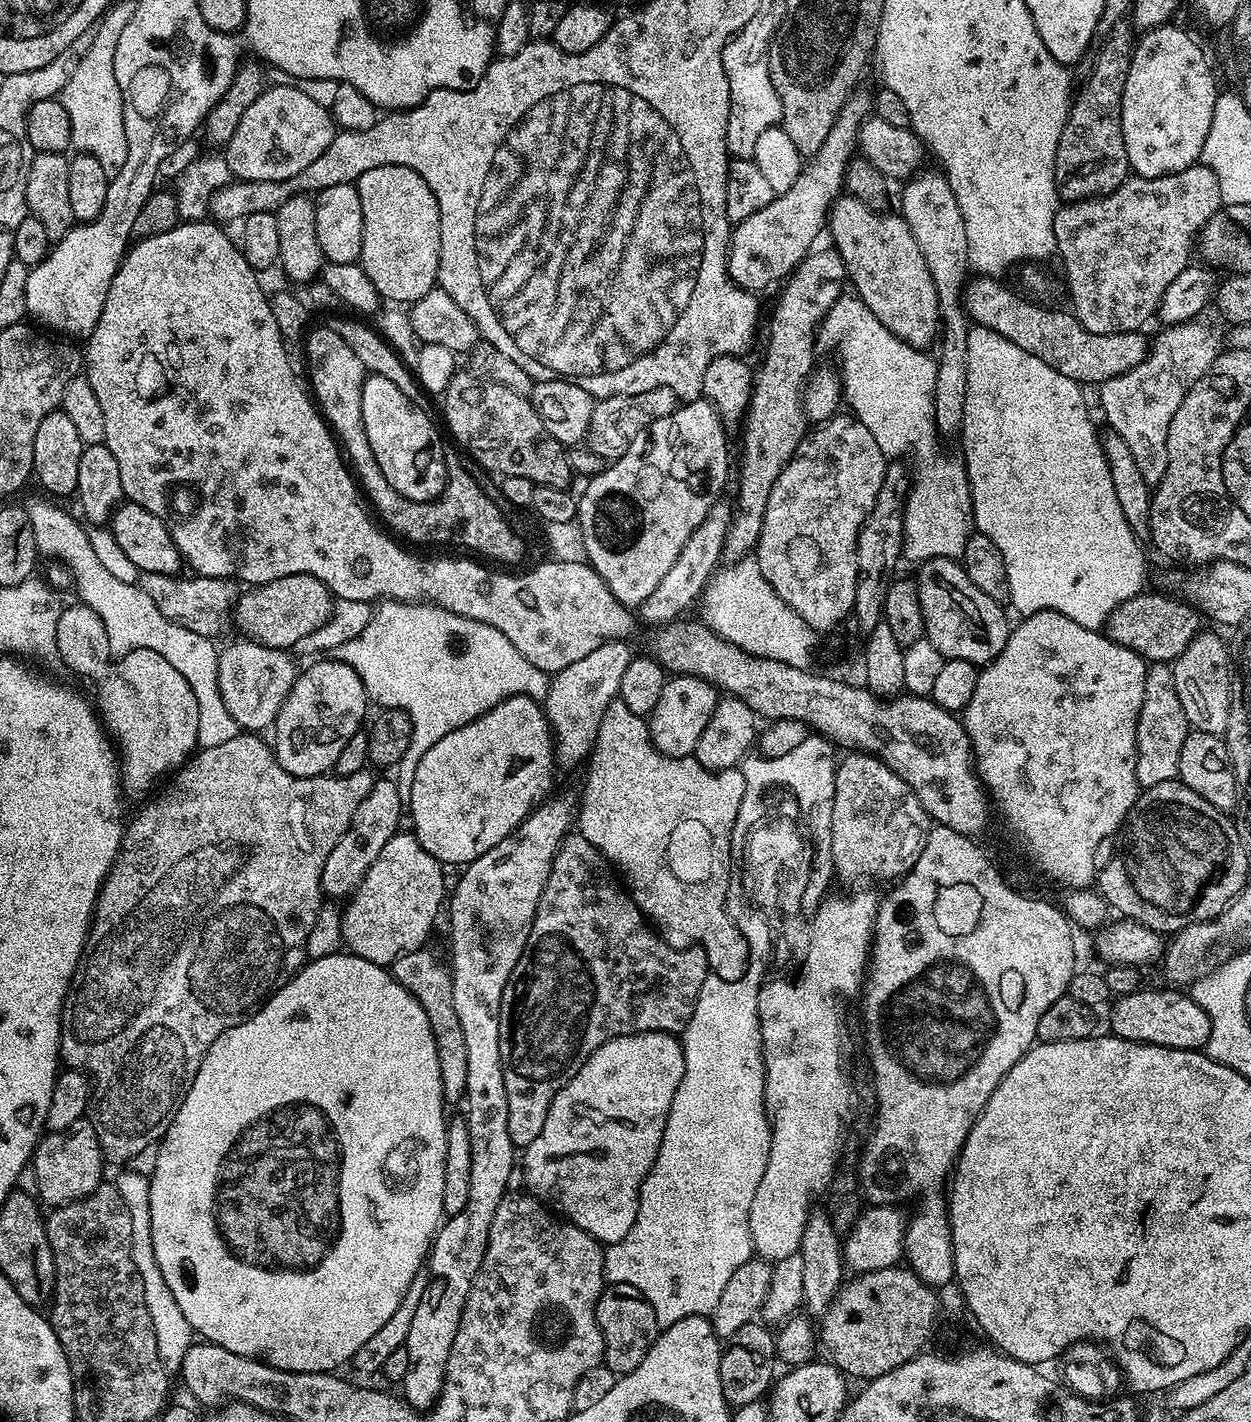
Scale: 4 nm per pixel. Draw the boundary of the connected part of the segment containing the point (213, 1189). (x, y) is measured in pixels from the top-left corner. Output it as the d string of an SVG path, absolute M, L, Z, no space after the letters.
M341 950L341 951L338 951L338 952L336 952L336 953L335 953L335 954L334 954L334 955L333 955L333 956L330 956L330 957L322 957L322 958L318 958L318 959L317 959L317 960L311 960L311 959L309 959L309 960L308 960L308 961L307 961L307 963L305 963L305 965L304 965L304 967L303 967L303 968L301 968L301 969L300 969L300 971L299 971L299 972L297 972L297 973L296 973L296 975L294 975L294 976L291 976L291 977L290 977L290 979L288 979L288 981L287 981L287 982L285 982L285 983L284 983L284 985L283 985L283 986L282 986L282 987L281 987L281 988L277 988L277 989L275 989L275 991L273 991L273 992L272 992L272 993L271 993L271 995L269 995L269 997L268 997L268 999L267 999L267 1000L265 1000L265 1001L264 1001L264 1003L263 1003L263 1004L261 1004L261 1005L260 1005L260 1007L259 1007L259 1008L257 1008L257 1009L255 1009L255 1011L253 1011L253 1012L252 1012L252 1013L251 1013L251 1015L249 1015L249 1016L248 1016L248 1017L247 1017L247 1018L245 1018L245 1019L244 1019L244 1021L243 1021L243 1022L242 1022L242 1023L240 1023L240 1024L235 1024L235 1025L234 1025L234 1026L233 1026L233 1027L232 1027L232 1028L231 1028L231 1029L230 1029L230 1030L226 1030L226 1031L225 1031L225 1032L224 1032L224 1033L222 1033L222 1035L220 1035L220 1037L218 1037L218 1039L217 1039L217 1040L215 1040L215 1041L214 1041L214 1043L213 1043L213 1044L212 1044L212 1045L211 1045L211 1046L210 1046L210 1050L209 1050L209 1051L208 1051L208 1053L206 1053L206 1054L205 1054L205 1055L204 1055L204 1057L203 1057L203 1058L202 1058L202 1066L201 1066L201 1067L200 1067L200 1069L199 1069L199 1070L198 1070L198 1074L197 1074L197 1075L196 1075L196 1077L195 1077L195 1078L194 1078L194 1082L193 1082L193 1083L192 1083L192 1085L190 1085L190 1086L189 1086L189 1088L188 1088L188 1093L186 1093L186 1095L184 1095L184 1097L182 1097L182 1099L181 1099L181 1100L180 1100L180 1101L179 1101L179 1104L178 1104L178 1107L177 1107L177 1109L176 1109L176 1111L175 1111L175 1113L174 1113L174 1115L173 1115L173 1118L172 1118L172 1124L171 1124L171 1125L170 1125L170 1126L169 1126L169 1128L168 1128L168 1133L167 1133L167 1134L166 1134L166 1135L164 1135L164 1139L163 1139L163 1140L161 1140L161 1141L159 1141L159 1144L158 1144L158 1149L159 1149L159 1148L160 1148L160 1153L158 1153L158 1154L157 1154L157 1153L155 1153L155 1156L154 1156L154 1163L153 1163L153 1165L152 1165L152 1170L151 1170L151 1173L150 1173L150 1230L151 1230L151 1231L152 1231L152 1237L153 1237L153 1238L154 1238L154 1258L158 1258L158 1270L162 1270L162 1278L166 1278L166 1286L170 1286L170 1294L174 1294L174 1298L175 1298L175 1300L177 1300L177 1301L178 1301L178 1307L180 1307L180 1308L181 1308L181 1309L182 1309L182 1314L186 1314L186 1322L190 1322L190 1326L191 1326L191 1327L192 1327L192 1331L193 1331L193 1333L195 1333L195 1335L196 1335L196 1336L197 1336L197 1337L200 1337L200 1338L203 1338L203 1339L204 1339L204 1340L205 1340L205 1341L207 1341L207 1343L209 1343L209 1344L217 1344L217 1345L218 1345L218 1346L222 1346L222 1347L223 1347L223 1348L225 1348L225 1349L226 1349L226 1350L230 1350L230 1351L231 1351L231 1352L233 1352L233 1353L234 1353L234 1354L238 1354L238 1355L239 1355L239 1356L248 1356L248 1357L250 1357L250 1358L251 1358L251 1359L252 1359L252 1360L262 1360L262 1361L264 1361L264 1363L266 1363L266 1364L268 1364L268 1365L269 1365L269 1366L271 1366L271 1367L272 1367L272 1368L277 1368L277 1369L278 1369L278 1370L286 1370L286 1371L287 1371L287 1372L327 1372L327 1373L329 1373L329 1374L332 1374L332 1373L335 1373L335 1372L336 1372L336 1371L337 1371L337 1370L336 1370L336 1369L335 1369L335 1368L340 1368L340 1367L342 1367L342 1366L343 1366L343 1364L345 1364L345 1365L347 1365L347 1364L348 1364L348 1363L349 1363L349 1361L351 1361L351 1359L352 1359L352 1355L353 1355L353 1354L355 1354L355 1352L356 1352L356 1351L357 1351L357 1350L358 1350L358 1349L360 1349L360 1347L361 1347L361 1346L363 1346L363 1345L364 1345L364 1343L365 1343L365 1342L366 1342L366 1341L368 1341L368 1339L369 1339L369 1338L371 1338L371 1337L372 1337L372 1336L373 1336L373 1334L375 1334L375 1332L376 1332L376 1331L378 1331L378 1330L379 1330L379 1329L380 1329L380 1327L382 1327L382 1326L383 1326L383 1324L385 1324L385 1322L386 1322L386 1321L388 1321L388 1319L390 1319L390 1314L394 1314L394 1310L398 1310L398 1302L402 1302L402 1294L406 1294L406 1290L410 1290L410 1282L414 1282L414 1278L415 1278L415 1277L416 1277L416 1276L417 1276L417 1274L418 1274L418 1273L419 1273L419 1272L421 1272L421 1271L422 1271L422 1265L423 1265L423 1264L424 1264L424 1263L425 1263L425 1261L427 1261L427 1259L428 1259L428 1254L429 1254L429 1251L430 1251L430 1249L431 1249L431 1247L432 1247L432 1240L433 1240L433 1238L434 1238L434 1237L435 1237L435 1236L436 1236L436 1232L437 1232L437 1231L438 1231L438 1230L439 1230L439 1228L440 1228L440 1225L441 1225L441 1223L442 1223L442 1221L443 1221L443 1220L444 1220L444 1219L445 1219L445 1214L444 1214L444 1207L443 1207L443 1206L442 1206L442 1185L443 1185L443 1183L445 1183L445 1182L446 1182L446 1150L447 1150L447 1149L448 1149L448 1147L447 1147L447 1146L446 1146L446 1130L447 1130L447 1129L448 1129L448 1126L447 1126L447 1123L446 1123L446 1115L445 1115L445 1116L444 1116L444 1111L446 1111L446 1105L445 1105L445 1102L444 1102L444 1095L443 1095L443 1094L442 1094L442 1074L441 1074L441 1073L440 1073L440 1071L439 1071L439 1070L438 1070L438 1048L437 1048L437 1047L436 1047L436 1046L434 1046L434 1034L433 1034L433 1033L432 1033L432 1031L431 1031L431 1030L430 1030L430 1018L426 1018L426 1012L425 1012L425 1011L424 1011L424 1010L422 1010L422 1006L418 1006L418 1002L417 1002L417 1001L416 1001L416 999L415 999L415 998L414 998L414 996L413 996L413 995L412 995L412 994L410 994L410 992L409 992L409 991L408 991L408 990L406 990L406 988L405 988L405 987L404 987L404 986L402 986L402 985L401 985L401 984L399 984L399 983L398 983L398 982L397 982L397 981L396 981L396 979L395 979L395 978L393 978L393 976L392 976L392 974L391 974L391 971L389 971L389 969L388 969L388 968L387 968L387 967L385 967L385 965L383 965L383 964L375 964L375 963L374 963L374 962L366 962L366 958L362 958L362 957L361 957L361 956L353 956L353 955L351 955L351 954L349 954L349 953L348 953L348 952L347 952L347 951L344 951L344 950Z

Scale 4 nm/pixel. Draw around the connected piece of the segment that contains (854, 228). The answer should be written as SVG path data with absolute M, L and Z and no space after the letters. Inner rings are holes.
M844 194L832 206L830 232L834 251L844 263L847 279L854 287L855 295L886 326L910 348L931 349L932 339L937 339L941 327L938 294L926 270L926 258L910 234L910 226L904 217L891 211L875 212L858 198Z

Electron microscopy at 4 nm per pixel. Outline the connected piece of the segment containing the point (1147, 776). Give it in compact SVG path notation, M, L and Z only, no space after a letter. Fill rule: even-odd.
M1152 664L1146 674L1146 694L1142 698L1142 710L1138 714L1136 727L1136 777L1141 789L1179 777L1182 742L1186 742L1189 731L1186 710L1182 710L1182 702L1178 699L1171 667L1168 664Z

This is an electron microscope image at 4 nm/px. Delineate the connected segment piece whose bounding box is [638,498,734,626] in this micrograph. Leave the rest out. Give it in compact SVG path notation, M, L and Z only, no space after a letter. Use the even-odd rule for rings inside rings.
M724 498L717 499L716 504L710 506L710 514L706 514L702 526L698 526L698 530L690 534L686 546L682 546L682 554L678 554L678 562L670 566L666 578L658 582L657 588L650 593L650 598L646 598L646 602L640 604L638 616L643 623L645 620L648 624L656 624L655 626L671 624L677 618L683 617L680 615L695 600L697 603L701 599L702 593L707 589L717 571L716 564L721 563L722 546L726 542L726 534L732 525L733 513L733 505L729 501L727 504Z

